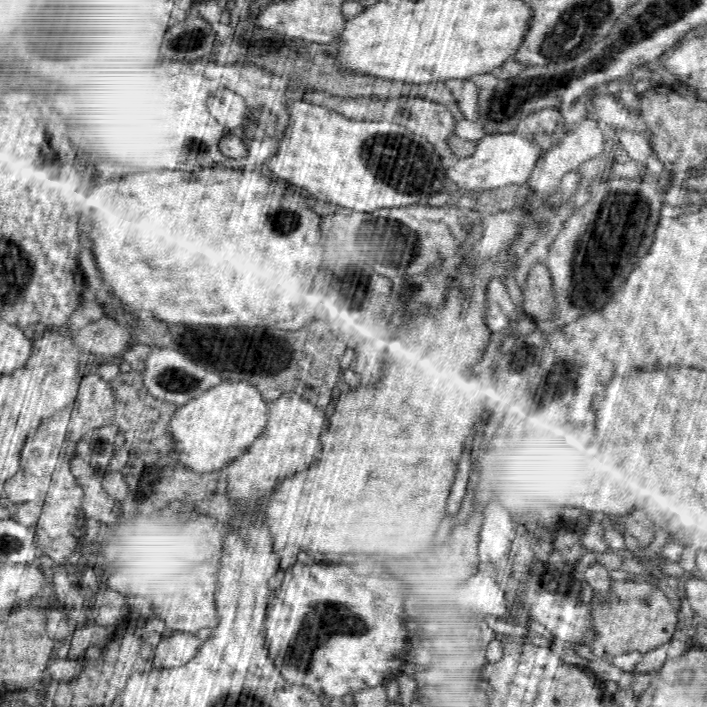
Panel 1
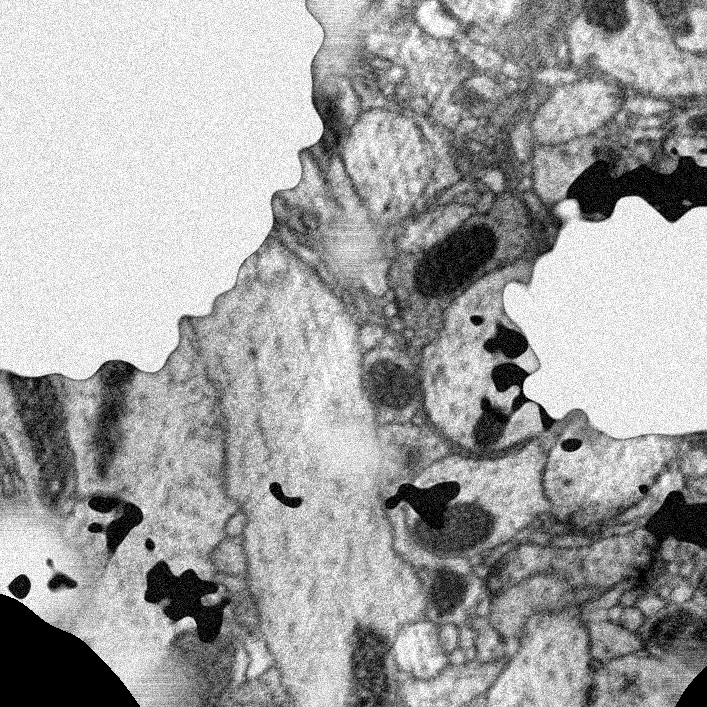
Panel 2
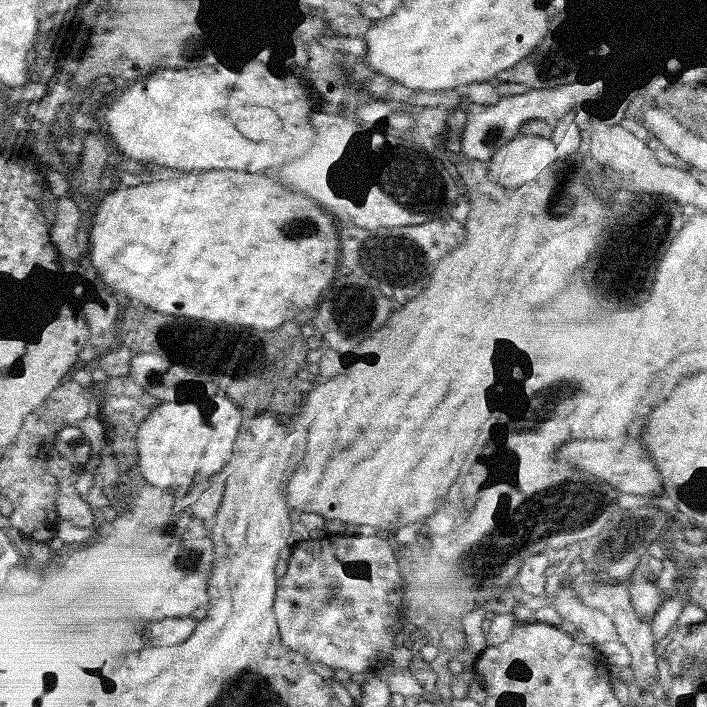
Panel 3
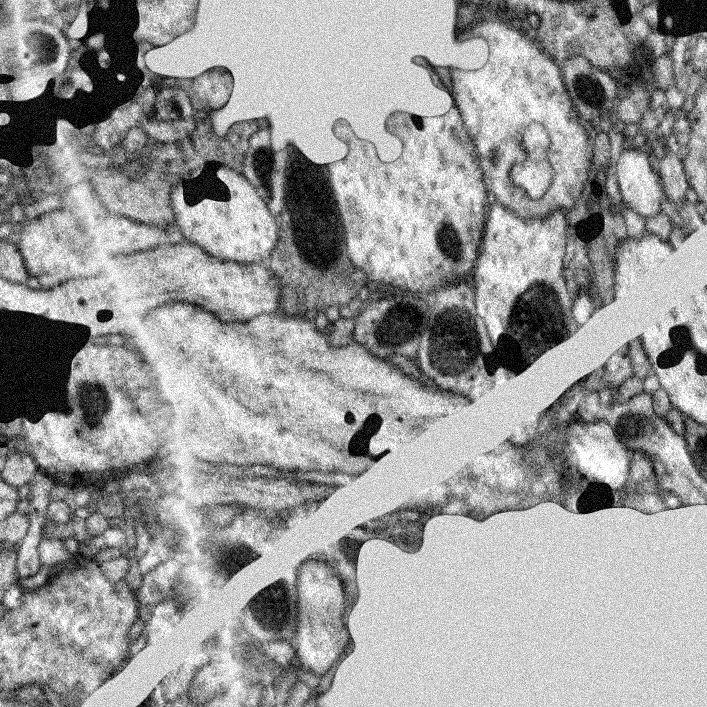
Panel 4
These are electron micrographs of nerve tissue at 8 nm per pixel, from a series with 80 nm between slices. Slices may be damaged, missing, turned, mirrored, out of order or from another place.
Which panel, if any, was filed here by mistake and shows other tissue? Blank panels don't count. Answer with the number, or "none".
none

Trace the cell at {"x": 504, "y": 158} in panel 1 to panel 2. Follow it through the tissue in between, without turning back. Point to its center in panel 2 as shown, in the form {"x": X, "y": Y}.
{"x": 416, "y": 650}

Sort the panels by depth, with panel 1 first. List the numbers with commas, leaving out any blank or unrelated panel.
1, 4, 3, 2

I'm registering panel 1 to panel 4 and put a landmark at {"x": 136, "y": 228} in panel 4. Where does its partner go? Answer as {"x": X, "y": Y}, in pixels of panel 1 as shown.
{"x": 198, "y": 517}

